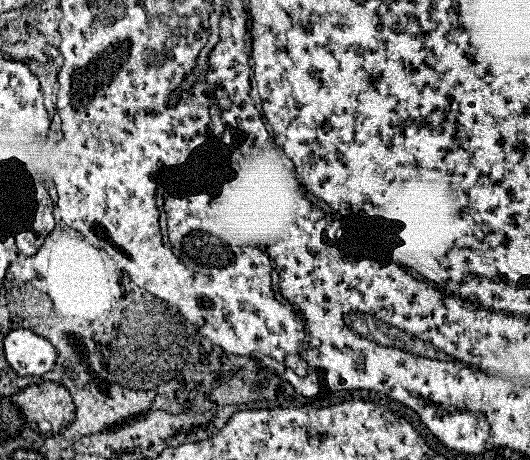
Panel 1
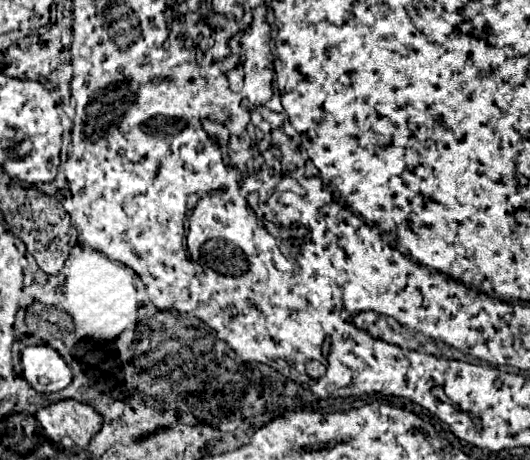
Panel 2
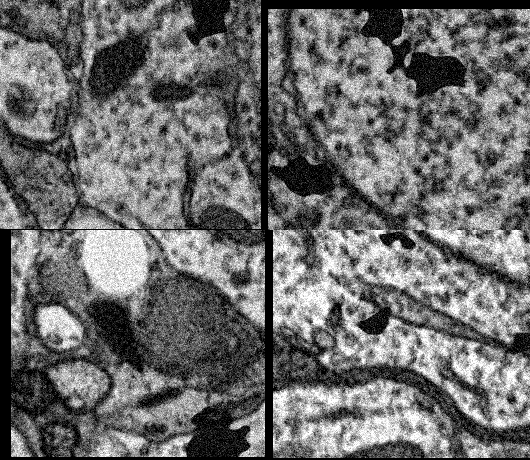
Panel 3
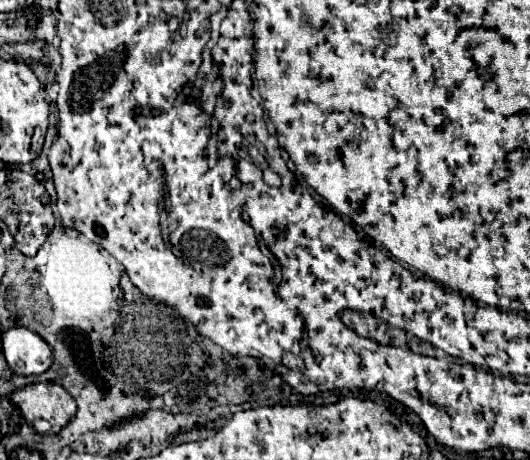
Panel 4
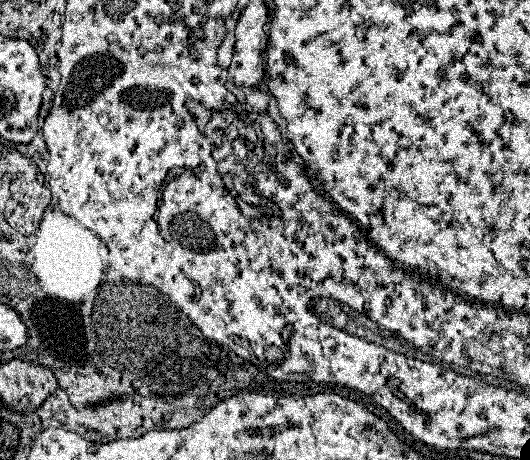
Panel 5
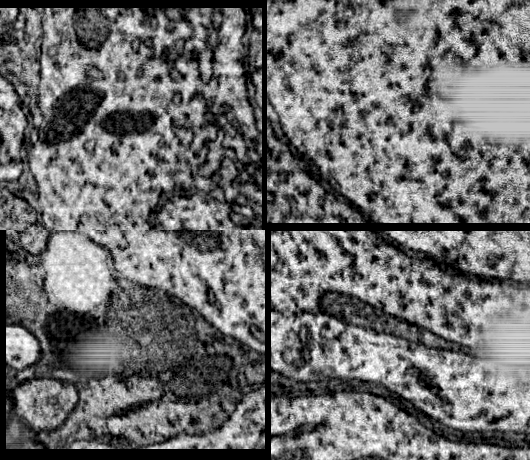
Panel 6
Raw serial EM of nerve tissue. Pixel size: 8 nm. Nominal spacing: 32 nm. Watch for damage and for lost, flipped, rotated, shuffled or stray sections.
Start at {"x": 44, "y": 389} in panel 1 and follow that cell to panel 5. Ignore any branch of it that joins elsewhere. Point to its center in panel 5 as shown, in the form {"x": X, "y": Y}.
{"x": 23, "y": 385}

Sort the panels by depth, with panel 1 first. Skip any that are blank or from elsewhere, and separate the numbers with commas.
1, 4, 3, 2, 5, 6

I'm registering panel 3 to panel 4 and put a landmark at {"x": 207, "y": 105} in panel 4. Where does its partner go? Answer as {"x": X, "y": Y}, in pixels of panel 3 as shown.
{"x": 231, "y": 86}

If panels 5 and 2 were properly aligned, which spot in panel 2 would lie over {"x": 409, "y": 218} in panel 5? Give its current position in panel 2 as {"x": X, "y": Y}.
{"x": 436, "y": 220}

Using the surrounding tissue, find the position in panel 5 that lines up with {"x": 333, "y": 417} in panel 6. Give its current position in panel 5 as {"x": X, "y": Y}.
{"x": 307, "y": 418}

